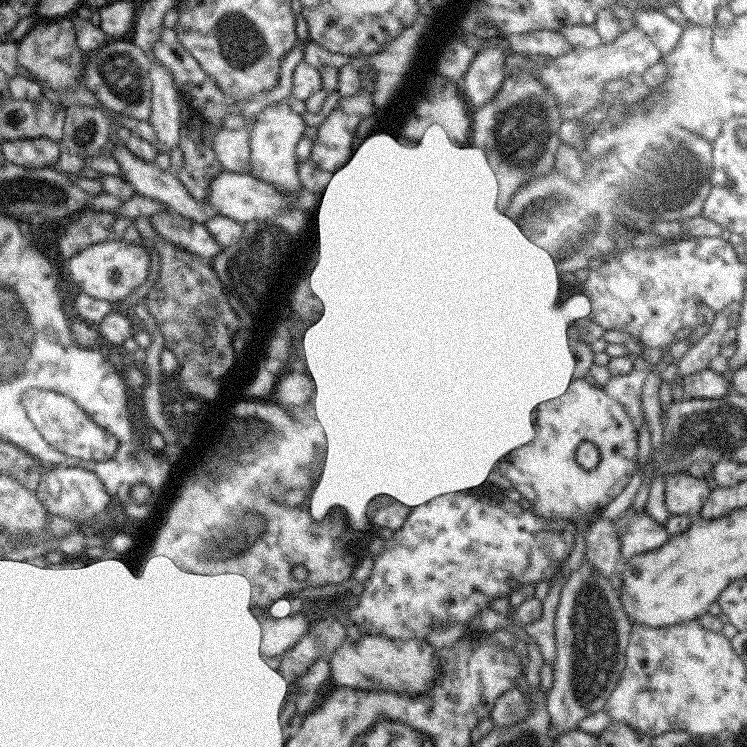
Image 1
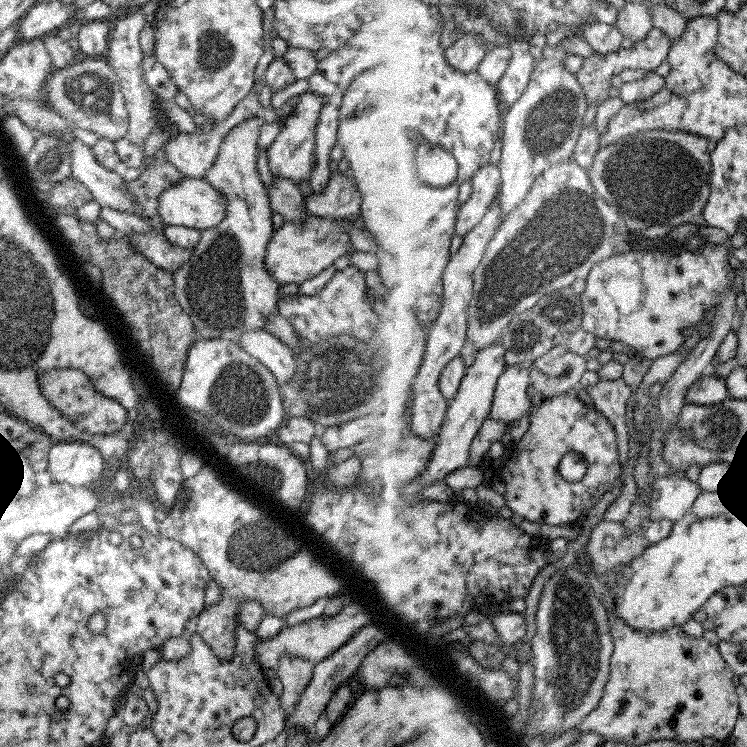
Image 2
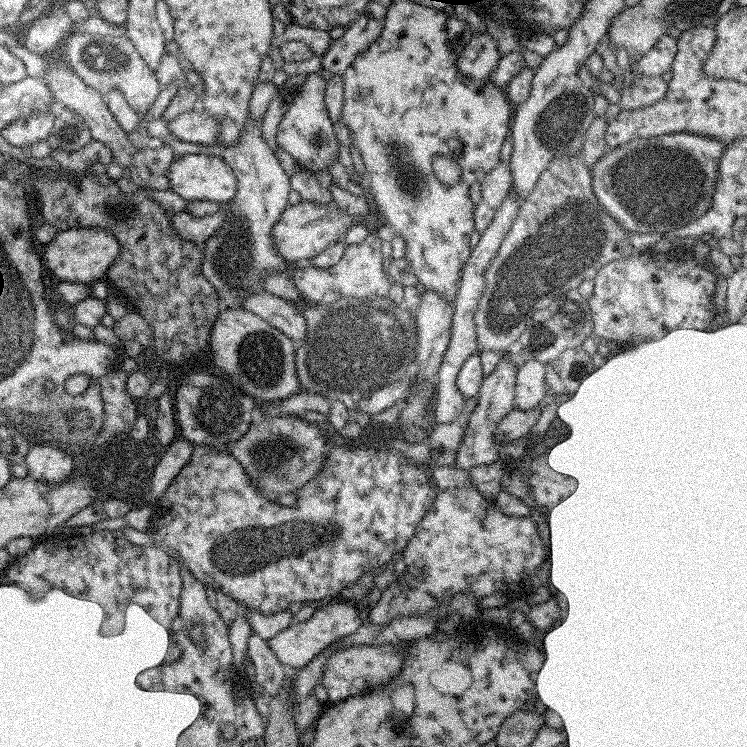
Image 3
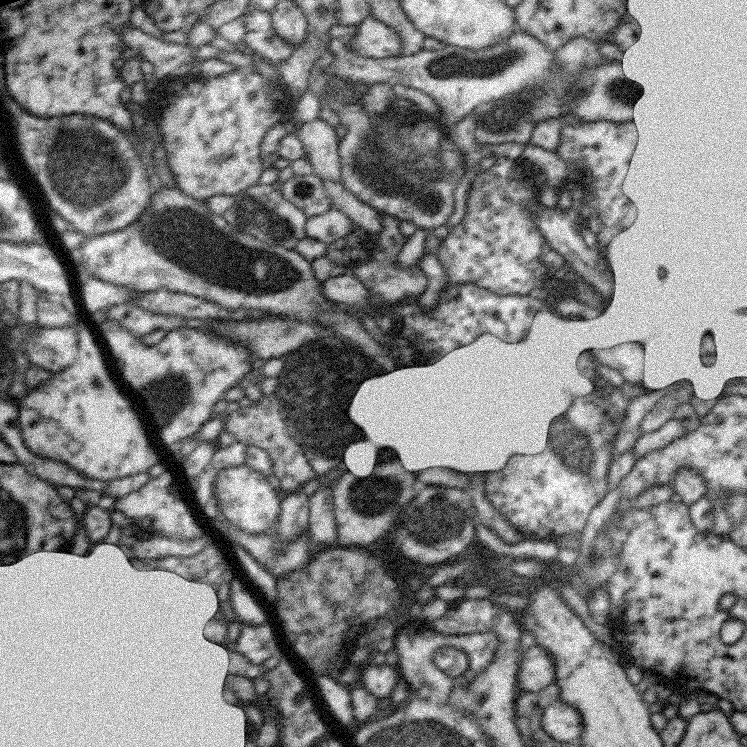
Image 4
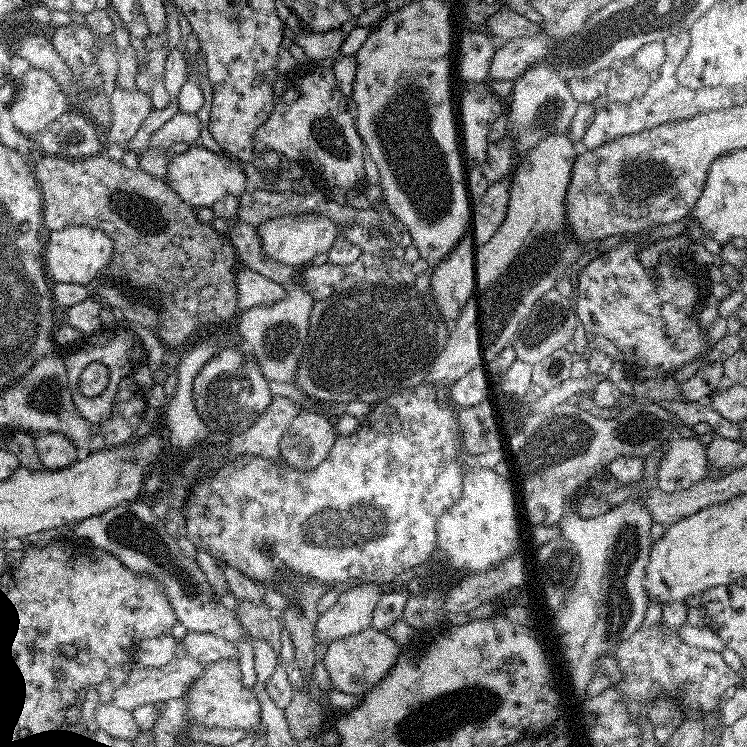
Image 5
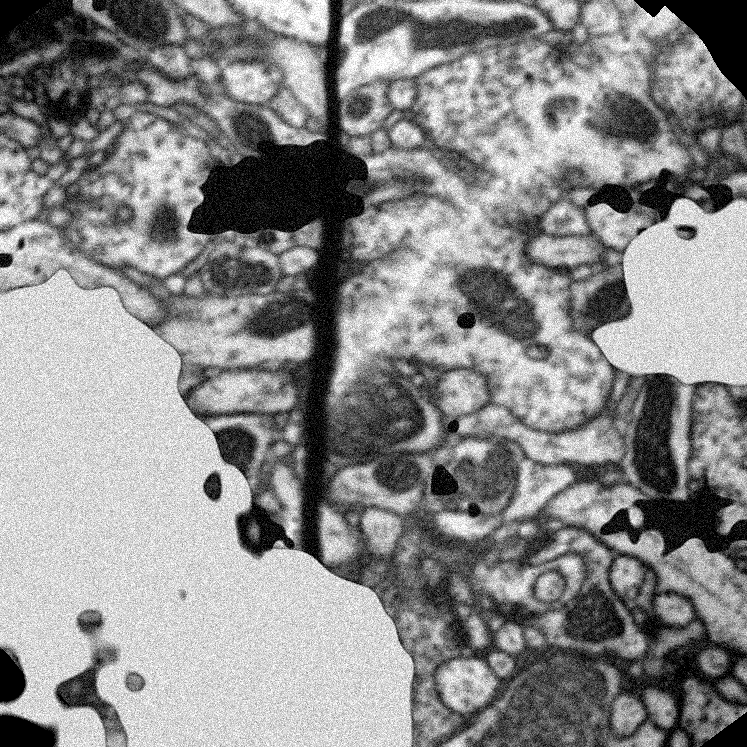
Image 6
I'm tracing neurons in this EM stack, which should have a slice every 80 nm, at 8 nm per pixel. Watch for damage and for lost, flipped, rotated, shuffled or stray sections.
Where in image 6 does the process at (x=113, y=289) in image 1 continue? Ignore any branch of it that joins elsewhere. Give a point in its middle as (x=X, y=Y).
(x=465, y=684)

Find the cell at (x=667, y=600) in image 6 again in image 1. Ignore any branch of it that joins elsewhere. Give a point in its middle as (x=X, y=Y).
(x=2, y=503)

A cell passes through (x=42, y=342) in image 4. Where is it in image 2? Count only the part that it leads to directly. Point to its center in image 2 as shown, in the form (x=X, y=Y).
(x=464, y=54)

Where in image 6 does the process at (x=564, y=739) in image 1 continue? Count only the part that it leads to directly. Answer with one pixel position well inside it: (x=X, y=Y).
(x=554, y=1)

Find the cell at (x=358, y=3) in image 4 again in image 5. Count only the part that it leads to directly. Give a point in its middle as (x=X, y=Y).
(x=722, y=454)

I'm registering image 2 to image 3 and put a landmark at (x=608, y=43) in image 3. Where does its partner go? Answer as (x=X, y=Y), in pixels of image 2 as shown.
(x=602, y=35)

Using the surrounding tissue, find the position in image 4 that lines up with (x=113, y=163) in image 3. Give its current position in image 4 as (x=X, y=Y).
(x=262, y=673)

